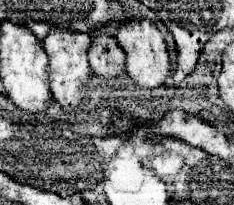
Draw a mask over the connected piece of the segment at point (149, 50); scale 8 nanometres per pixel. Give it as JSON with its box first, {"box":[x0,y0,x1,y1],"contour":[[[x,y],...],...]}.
{"box":[116,18,170,90],"contour":[[[142,18],[142,20],[132,20],[132,22],[124,24],[118,30],[116,40],[128,56],[128,62],[126,62],[128,74],[140,90],[154,90],[154,88],[164,86],[166,78],[170,76],[170,58],[168,58],[164,36],[158,32],[158,28],[150,20]]]}

